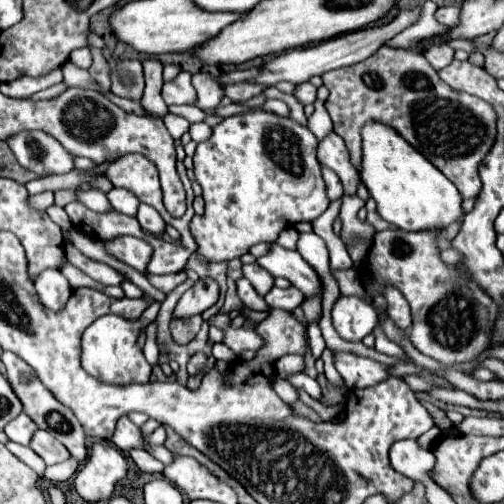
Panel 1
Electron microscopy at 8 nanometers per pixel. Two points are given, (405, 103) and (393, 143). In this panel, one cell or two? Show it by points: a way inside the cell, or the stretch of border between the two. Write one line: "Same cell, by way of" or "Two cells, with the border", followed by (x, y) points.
Two cells, with the border (360, 165), (362, 158), (361, 130), (363, 124), (373, 120), (383, 121), (386, 125), (394, 127), (412, 147), (415, 147), (429, 160)

